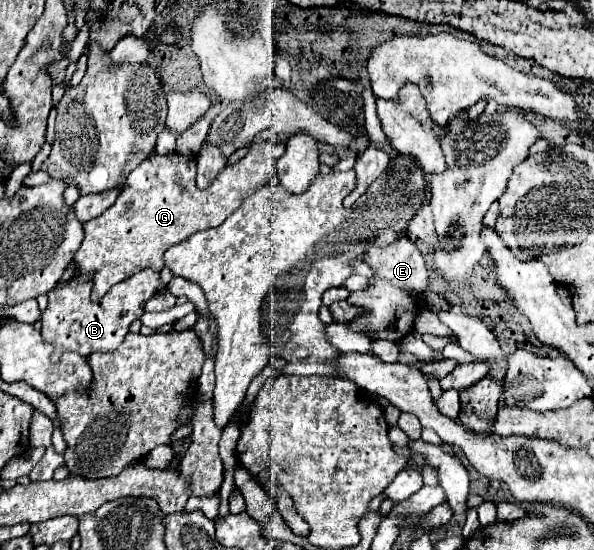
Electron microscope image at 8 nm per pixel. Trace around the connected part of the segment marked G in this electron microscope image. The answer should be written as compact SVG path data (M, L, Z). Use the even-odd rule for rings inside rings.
M252 142L248 154L236 164L228 164L206 190L196 188L194 156L182 156L178 152L166 156L156 154L134 168L126 178L128 188L120 192L116 202L104 214L84 224L84 242L72 258L76 274L92 278L92 300L100 300L110 286L144 268L160 272L164 268L162 254L170 246L188 240L198 230L220 226L244 198L264 184L278 180L276 164L284 150L284 142Z

